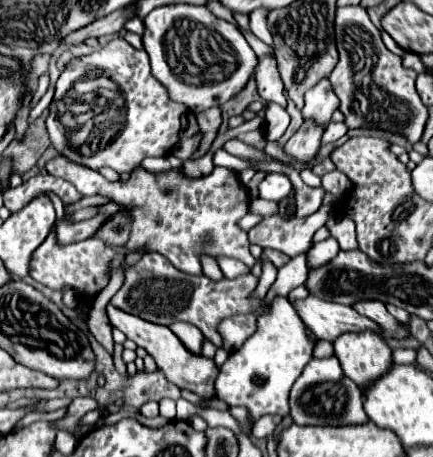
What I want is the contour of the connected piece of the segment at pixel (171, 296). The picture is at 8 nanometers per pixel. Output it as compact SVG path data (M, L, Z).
M151 251L143 255L139 263L125 269L125 281L121 289L113 295L111 305L157 325L171 325L175 319L193 323L203 331L207 341L217 343L217 347L221 347L221 335L217 333L217 325L223 319L239 315L239 313L269 311L263 307L263 301L249 299L257 281L259 279L251 273L239 275L237 279L221 279L221 281L213 281L205 275L187 275L175 269L167 257Z

